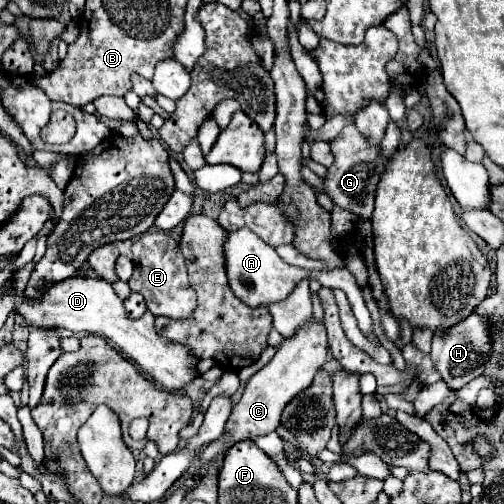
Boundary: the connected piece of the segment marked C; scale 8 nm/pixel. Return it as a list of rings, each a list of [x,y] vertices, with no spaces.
[[[317,319],[303,325],[297,331],[297,335],[287,337],[277,349],[275,357],[249,379],[241,399],[233,407],[231,417],[223,429],[223,435],[229,437],[229,445],[235,445],[247,439],[257,439],[261,435],[275,431],[279,427],[279,417],[285,405],[289,403],[289,399],[301,393],[301,389],[309,387],[317,369],[323,369],[327,361],[327,351],[329,349],[327,349],[325,325],[321,325]]]

